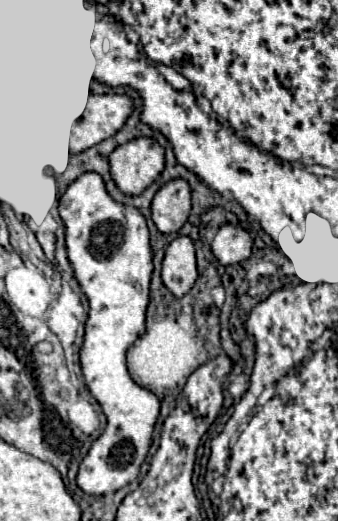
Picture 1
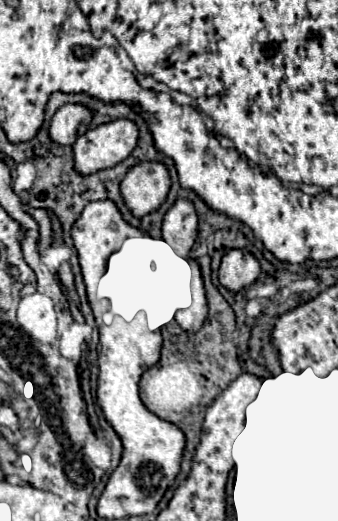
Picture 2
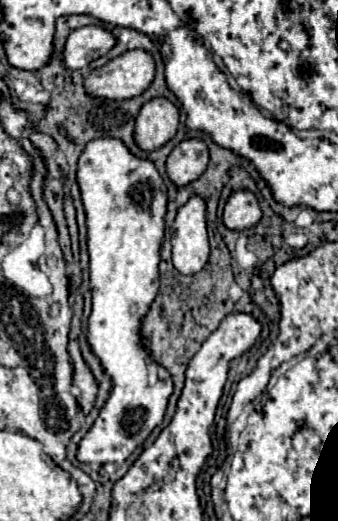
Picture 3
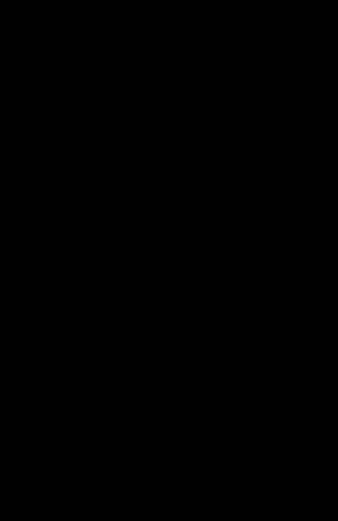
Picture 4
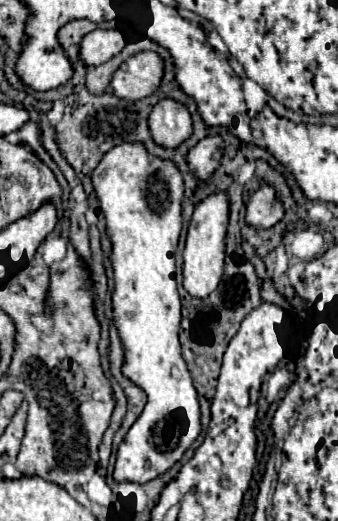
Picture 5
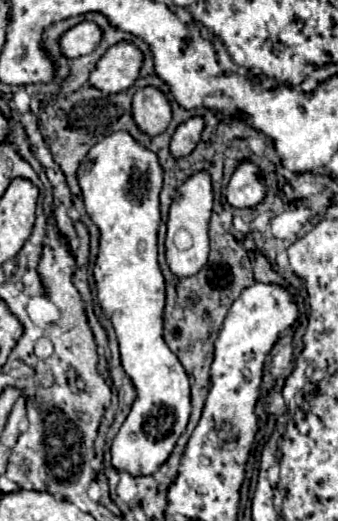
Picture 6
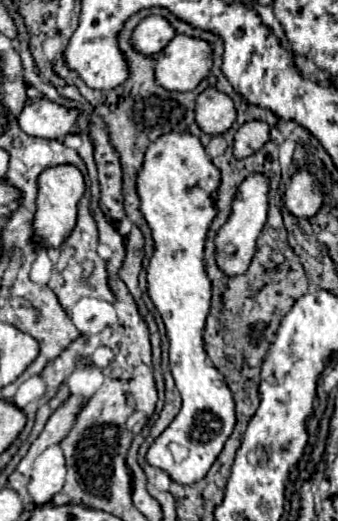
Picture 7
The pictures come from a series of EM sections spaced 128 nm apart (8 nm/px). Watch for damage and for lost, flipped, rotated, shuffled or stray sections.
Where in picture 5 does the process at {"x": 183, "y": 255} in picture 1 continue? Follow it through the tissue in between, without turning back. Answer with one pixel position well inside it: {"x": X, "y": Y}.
{"x": 205, "y": 257}

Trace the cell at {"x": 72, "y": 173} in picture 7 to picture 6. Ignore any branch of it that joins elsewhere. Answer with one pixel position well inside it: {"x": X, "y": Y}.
{"x": 4, "y": 233}

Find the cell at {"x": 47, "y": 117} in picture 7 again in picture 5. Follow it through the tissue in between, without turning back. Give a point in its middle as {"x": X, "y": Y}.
{"x": 2, "y": 119}

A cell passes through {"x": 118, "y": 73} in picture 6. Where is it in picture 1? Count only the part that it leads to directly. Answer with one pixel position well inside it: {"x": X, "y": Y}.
{"x": 96, "y": 117}

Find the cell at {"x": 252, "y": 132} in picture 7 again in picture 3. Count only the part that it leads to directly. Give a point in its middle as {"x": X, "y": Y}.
{"x": 188, "y": 162}

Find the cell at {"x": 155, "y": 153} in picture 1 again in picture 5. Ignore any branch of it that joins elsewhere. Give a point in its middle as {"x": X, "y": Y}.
{"x": 171, "y": 124}

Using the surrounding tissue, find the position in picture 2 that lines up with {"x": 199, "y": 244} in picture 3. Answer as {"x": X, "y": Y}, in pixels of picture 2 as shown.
{"x": 205, "y": 300}

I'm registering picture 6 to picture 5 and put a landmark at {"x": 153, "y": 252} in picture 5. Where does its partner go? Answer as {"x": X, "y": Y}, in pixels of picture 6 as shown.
{"x": 129, "y": 246}

